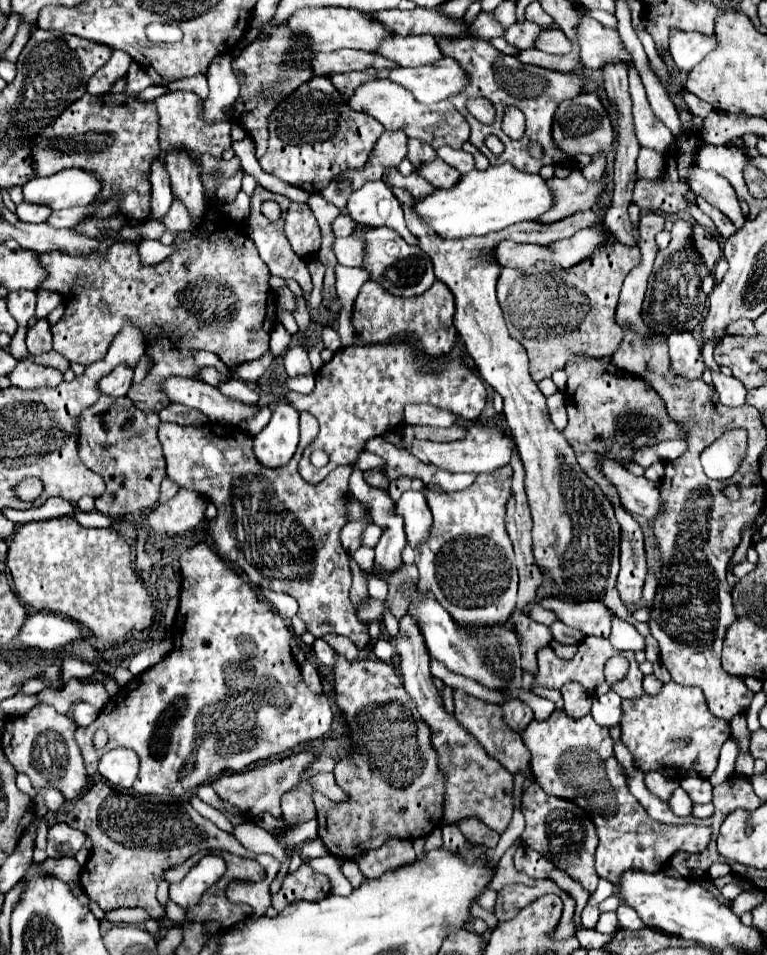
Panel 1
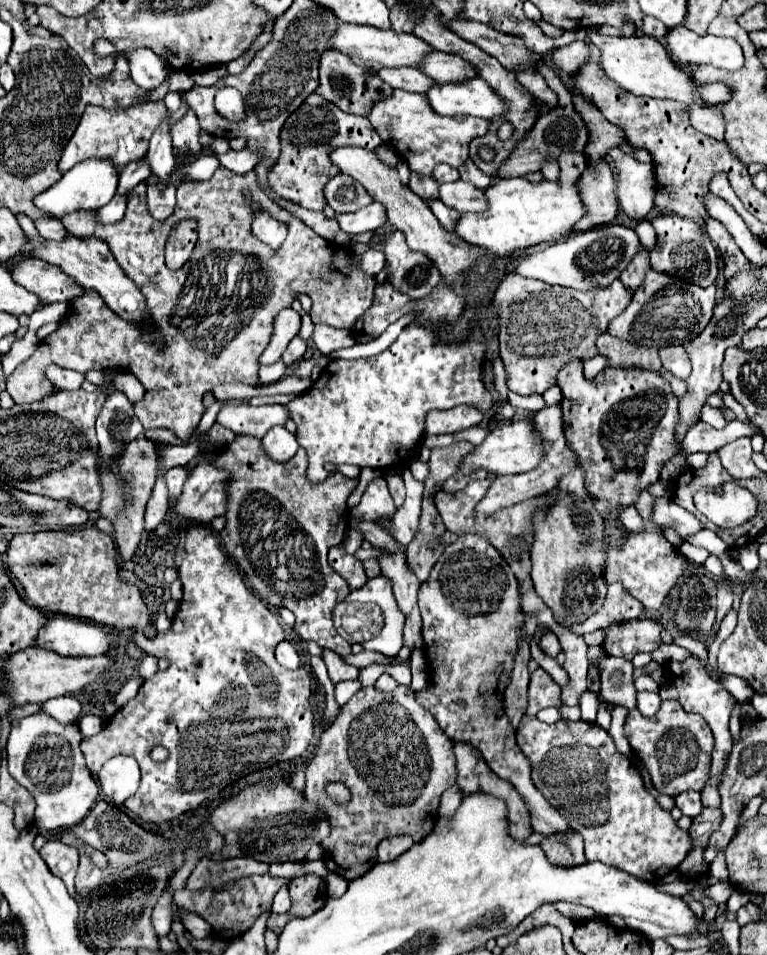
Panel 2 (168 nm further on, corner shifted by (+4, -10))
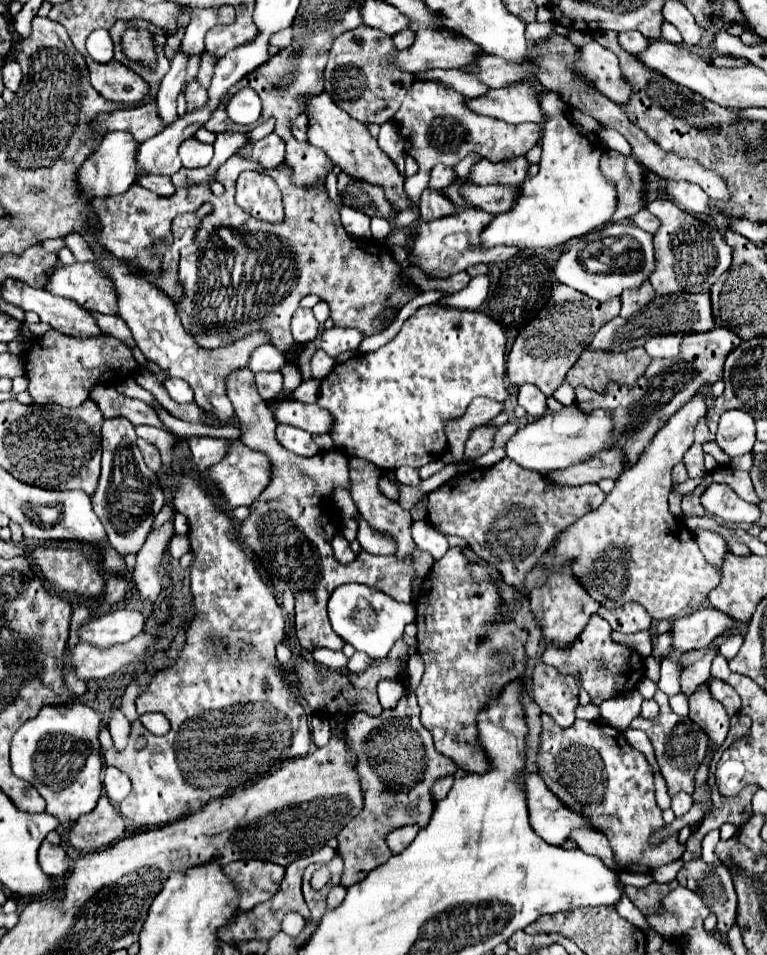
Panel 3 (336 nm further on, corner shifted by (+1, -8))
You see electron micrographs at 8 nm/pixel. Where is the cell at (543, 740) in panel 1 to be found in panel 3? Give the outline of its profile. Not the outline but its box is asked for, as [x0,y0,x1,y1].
[538,715,684,873]

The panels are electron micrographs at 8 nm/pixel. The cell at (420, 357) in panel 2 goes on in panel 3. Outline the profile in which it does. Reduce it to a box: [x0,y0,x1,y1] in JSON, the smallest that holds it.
[318,305,506,469]

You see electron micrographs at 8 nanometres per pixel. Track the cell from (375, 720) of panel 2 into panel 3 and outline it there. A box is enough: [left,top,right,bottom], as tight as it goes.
[338,691,456,889]

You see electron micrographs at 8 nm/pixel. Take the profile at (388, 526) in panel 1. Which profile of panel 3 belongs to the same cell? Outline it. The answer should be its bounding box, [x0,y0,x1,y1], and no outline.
[328,585,416,659]

